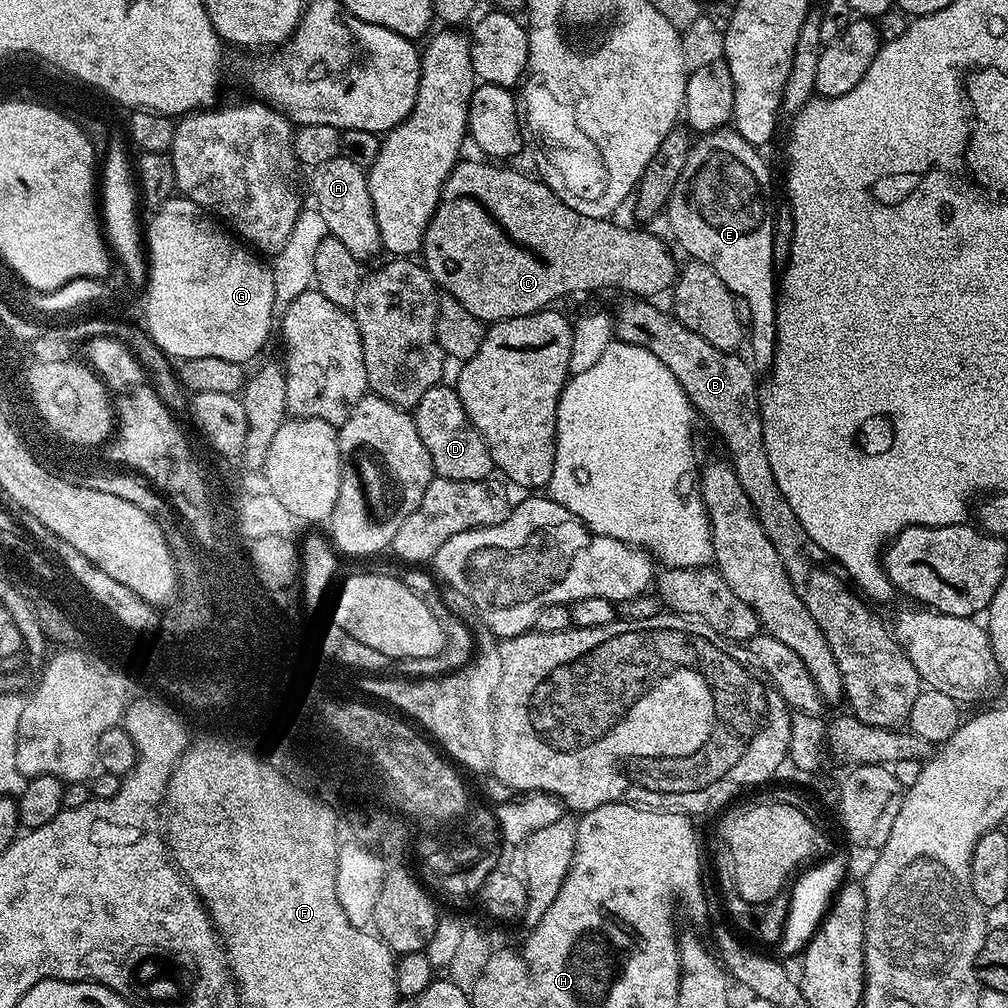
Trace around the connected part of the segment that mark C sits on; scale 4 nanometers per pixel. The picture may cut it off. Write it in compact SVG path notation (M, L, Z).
M461 159L448 175L447 182L440 195L440 201L436 207L436 213L430 218L428 229L424 235L424 246L422 249L422 263L428 269L428 275L432 277L437 289L443 290L447 295L462 302L474 318L485 322L495 322L497 320L509 320L519 316L529 316L535 312L543 312L555 300L560 300L563 296L572 296L575 292L596 292L599 288L625 288L636 298L656 298L659 292L667 293L676 282L678 275L678 263L674 257L668 253L668 248L652 232L639 232L636 228L623 228L620 224L611 224L611 219L595 220L586 214L578 214L559 195L556 197L556 188L544 183L543 179L535 175L527 176L524 172L515 172L512 168L499 168L499 163L485 162L480 160Z

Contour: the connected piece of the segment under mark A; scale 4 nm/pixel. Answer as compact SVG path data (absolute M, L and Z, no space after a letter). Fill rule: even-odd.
M338 155L311 171L312 200L328 228L329 235L338 238L342 246L356 260L366 262L380 250L380 232L374 218L373 203L370 201L367 173L354 162Z

